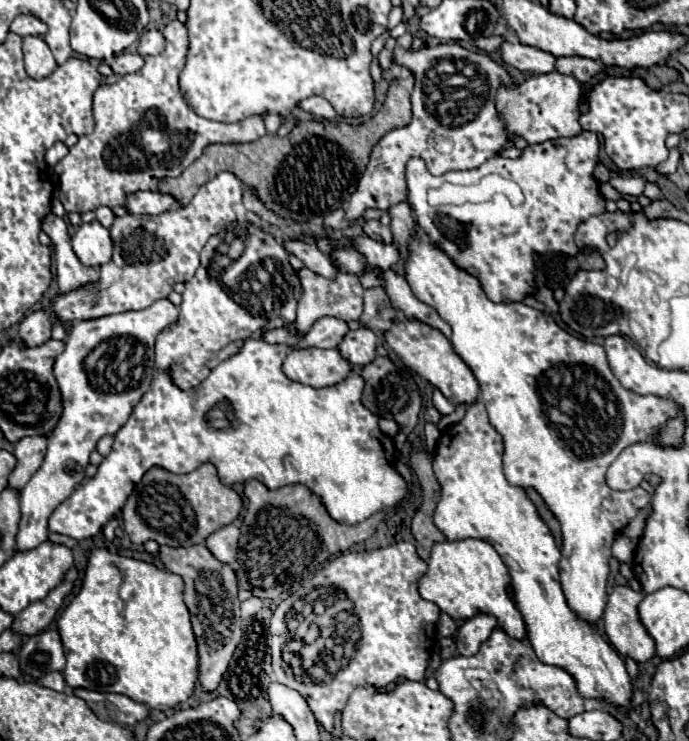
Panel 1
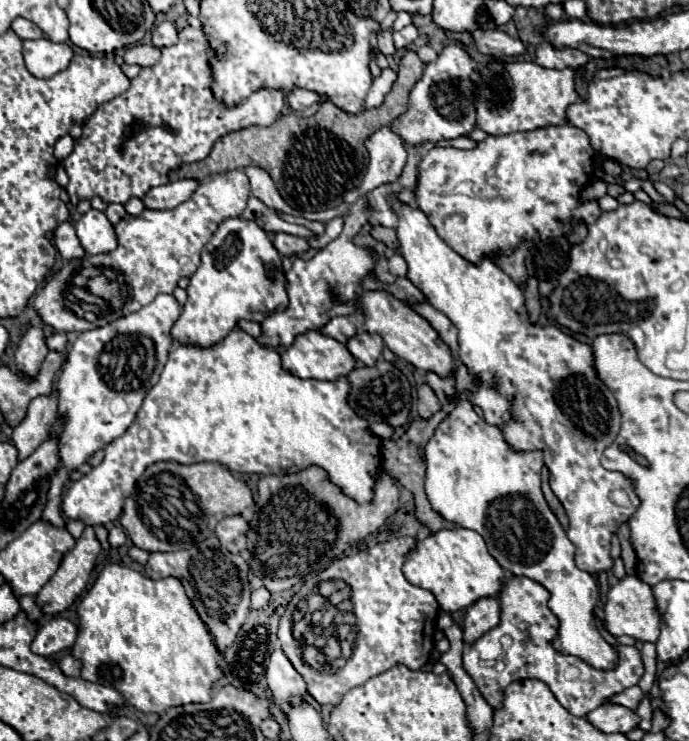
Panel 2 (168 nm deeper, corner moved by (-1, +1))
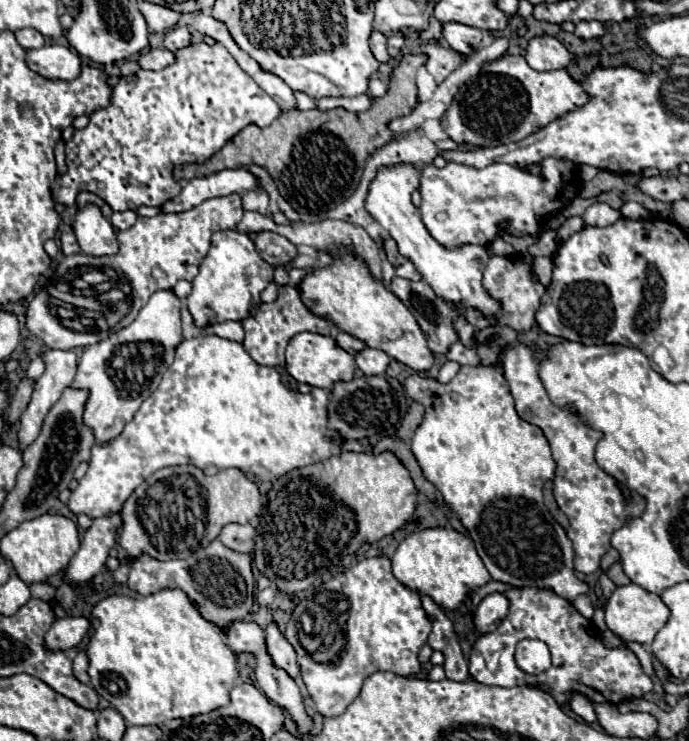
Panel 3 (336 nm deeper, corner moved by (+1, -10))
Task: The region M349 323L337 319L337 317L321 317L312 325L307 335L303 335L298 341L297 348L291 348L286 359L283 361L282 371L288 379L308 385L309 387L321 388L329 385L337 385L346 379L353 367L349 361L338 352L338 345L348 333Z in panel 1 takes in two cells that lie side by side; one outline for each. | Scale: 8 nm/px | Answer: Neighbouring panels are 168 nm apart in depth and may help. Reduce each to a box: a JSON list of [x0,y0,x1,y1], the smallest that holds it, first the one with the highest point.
[[297,317,348,348],[282,348,352,388]]

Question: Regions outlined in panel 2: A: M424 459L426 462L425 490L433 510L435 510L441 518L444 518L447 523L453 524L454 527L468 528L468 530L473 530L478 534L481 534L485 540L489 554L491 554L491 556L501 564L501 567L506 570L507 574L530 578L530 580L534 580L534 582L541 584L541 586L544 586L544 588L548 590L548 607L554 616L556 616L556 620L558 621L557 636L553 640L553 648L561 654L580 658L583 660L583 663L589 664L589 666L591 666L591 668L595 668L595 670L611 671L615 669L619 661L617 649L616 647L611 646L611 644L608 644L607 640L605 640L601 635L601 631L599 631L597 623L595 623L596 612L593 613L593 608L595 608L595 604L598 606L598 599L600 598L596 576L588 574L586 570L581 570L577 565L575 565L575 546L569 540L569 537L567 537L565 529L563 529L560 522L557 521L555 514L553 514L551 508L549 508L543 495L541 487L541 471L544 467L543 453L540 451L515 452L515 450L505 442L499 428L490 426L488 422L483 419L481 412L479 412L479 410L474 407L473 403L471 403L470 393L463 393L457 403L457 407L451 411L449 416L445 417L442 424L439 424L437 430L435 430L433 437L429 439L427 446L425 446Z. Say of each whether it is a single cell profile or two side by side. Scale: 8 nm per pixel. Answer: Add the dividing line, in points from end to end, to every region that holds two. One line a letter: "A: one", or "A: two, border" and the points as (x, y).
A: one

